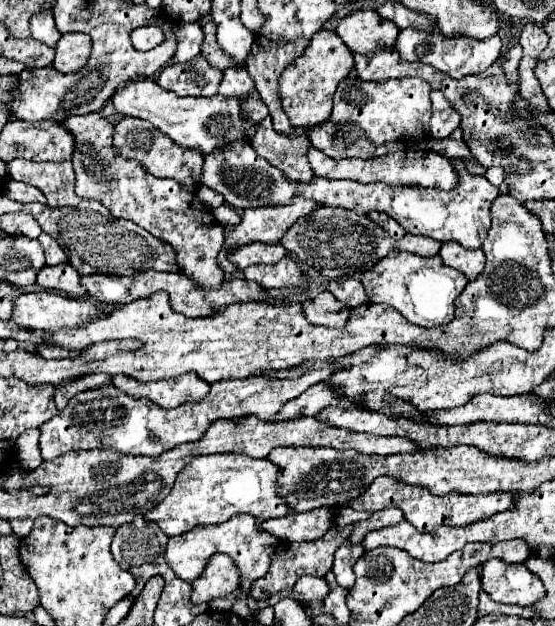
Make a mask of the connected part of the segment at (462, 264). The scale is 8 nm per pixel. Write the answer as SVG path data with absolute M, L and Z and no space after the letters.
M445 242L439 256L445 266L455 268L461 274L465 274L465 278L469 278L469 282L473 278L477 278L485 266L485 258L483 258L481 250L467 250L457 242Z

